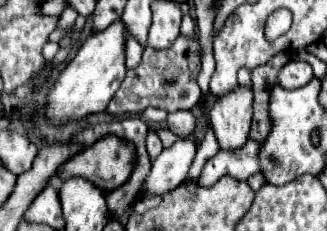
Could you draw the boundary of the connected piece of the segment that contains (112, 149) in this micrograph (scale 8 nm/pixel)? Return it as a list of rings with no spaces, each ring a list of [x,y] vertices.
[[[106,136],[100,138],[96,144],[82,148],[78,154],[70,156],[70,160],[66,160],[56,176],[60,180],[70,180],[70,178],[86,178],[88,182],[96,184],[100,190],[108,192],[118,188],[120,184],[124,184],[124,180],[128,180],[130,172],[132,172],[132,162],[134,162],[134,154],[132,154],[132,146],[126,144],[124,140],[116,138],[116,136]]]

